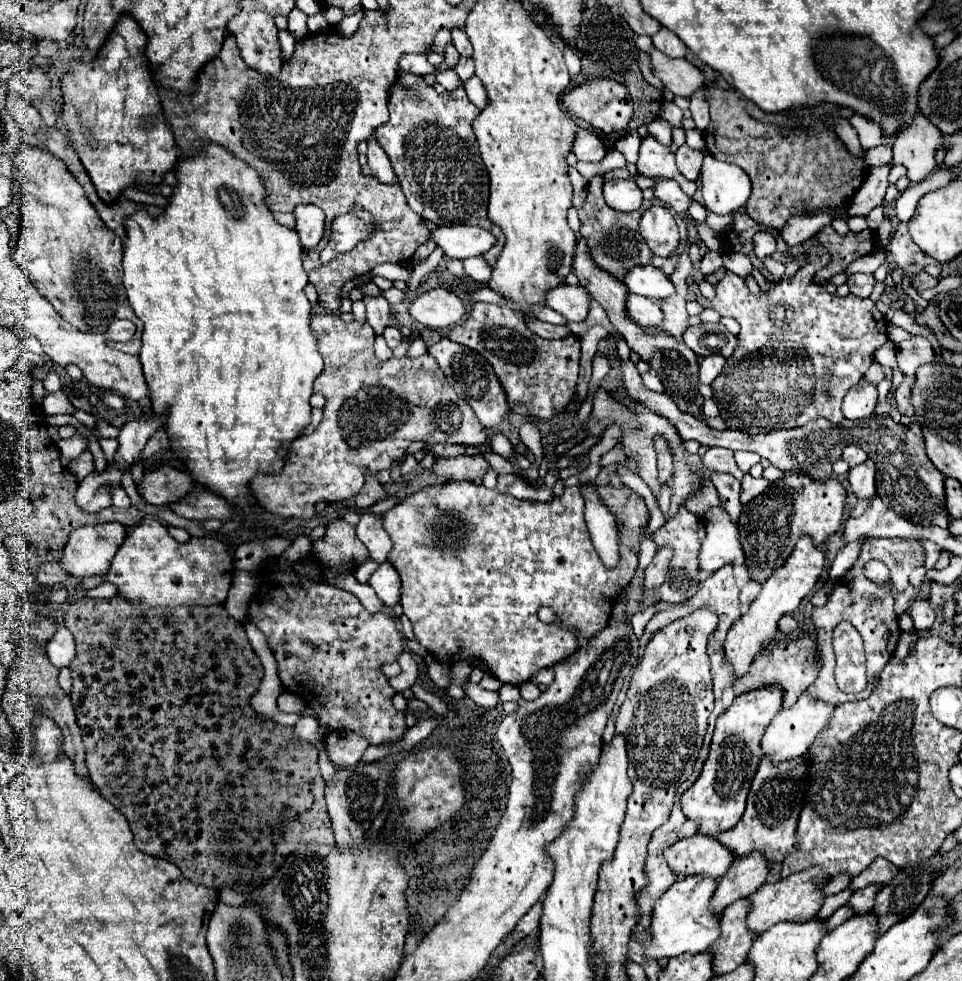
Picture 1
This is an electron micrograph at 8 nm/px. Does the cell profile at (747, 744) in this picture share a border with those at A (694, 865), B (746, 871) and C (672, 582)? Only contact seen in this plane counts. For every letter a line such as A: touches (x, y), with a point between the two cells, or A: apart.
A: touches (706, 836)
B: apart
C: apart

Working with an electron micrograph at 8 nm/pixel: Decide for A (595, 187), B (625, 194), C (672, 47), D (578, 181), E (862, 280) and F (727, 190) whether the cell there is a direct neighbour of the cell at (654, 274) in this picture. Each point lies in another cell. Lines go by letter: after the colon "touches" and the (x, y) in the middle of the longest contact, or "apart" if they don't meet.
A: touches (633, 268)
B: apart
C: apart
D: apart
E: apart
F: apart

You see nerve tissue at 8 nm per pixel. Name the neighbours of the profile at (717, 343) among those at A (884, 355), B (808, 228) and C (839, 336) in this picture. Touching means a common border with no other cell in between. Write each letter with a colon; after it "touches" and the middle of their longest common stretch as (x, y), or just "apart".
A: apart
B: apart
C: touches (735, 347)

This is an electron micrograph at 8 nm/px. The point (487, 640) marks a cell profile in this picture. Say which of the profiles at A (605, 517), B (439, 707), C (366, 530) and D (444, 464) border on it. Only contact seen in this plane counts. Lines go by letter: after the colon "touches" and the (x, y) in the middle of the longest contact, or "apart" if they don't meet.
A: touches (589, 531)
B: apart
C: touches (389, 537)
D: touches (458, 480)

